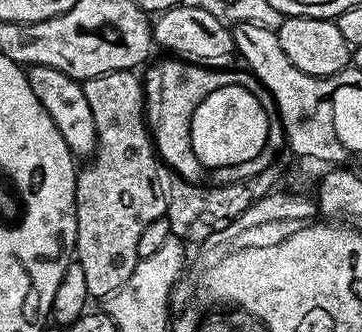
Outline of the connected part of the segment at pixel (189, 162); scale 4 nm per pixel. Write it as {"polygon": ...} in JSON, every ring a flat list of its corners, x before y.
{"polygon":[[161,57,158,63,148,64,149,72,144,72,145,119,149,134,153,136,153,146,157,148,157,156,176,178,186,179,188,183,201,183,203,168,191,149,189,122,195,109,215,87,245,87,256,99,264,100,265,87,248,70,229,71,216,67,203,67,199,63,187,63,176,57]]}

